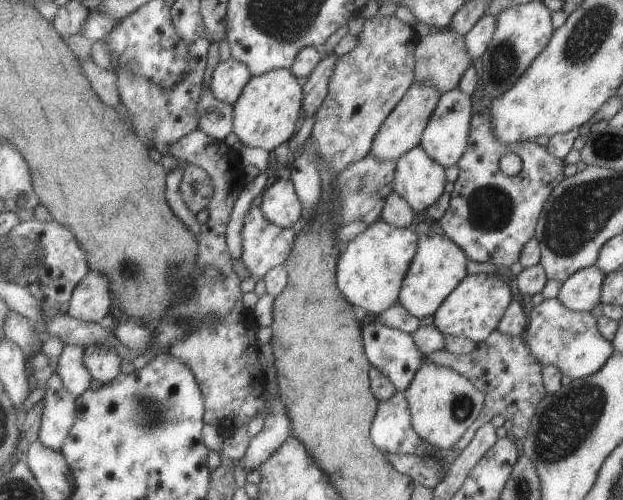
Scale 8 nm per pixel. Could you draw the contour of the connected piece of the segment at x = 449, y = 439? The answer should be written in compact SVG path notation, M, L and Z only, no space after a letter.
M424 364L416 370L403 391L408 404L410 425L421 440L432 446L448 449L472 425L481 412L483 395L468 378L434 364Z

